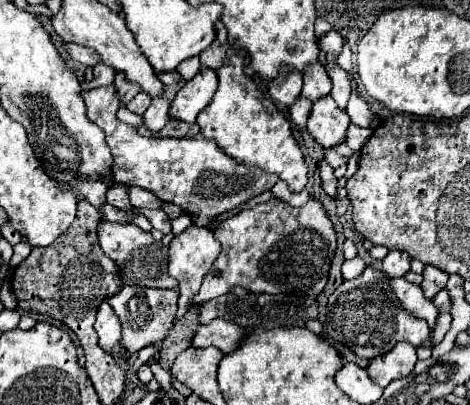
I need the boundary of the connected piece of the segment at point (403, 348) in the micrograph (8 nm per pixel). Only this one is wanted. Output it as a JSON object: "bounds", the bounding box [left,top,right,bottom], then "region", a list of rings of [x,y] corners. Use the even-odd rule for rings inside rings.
{"bounds":[367,341,417,389],"region":[[[401,341],[389,353],[373,357],[369,361],[367,373],[379,387],[385,389],[391,381],[407,377],[413,371],[415,363],[417,363],[415,347],[405,343],[405,341]]]}

